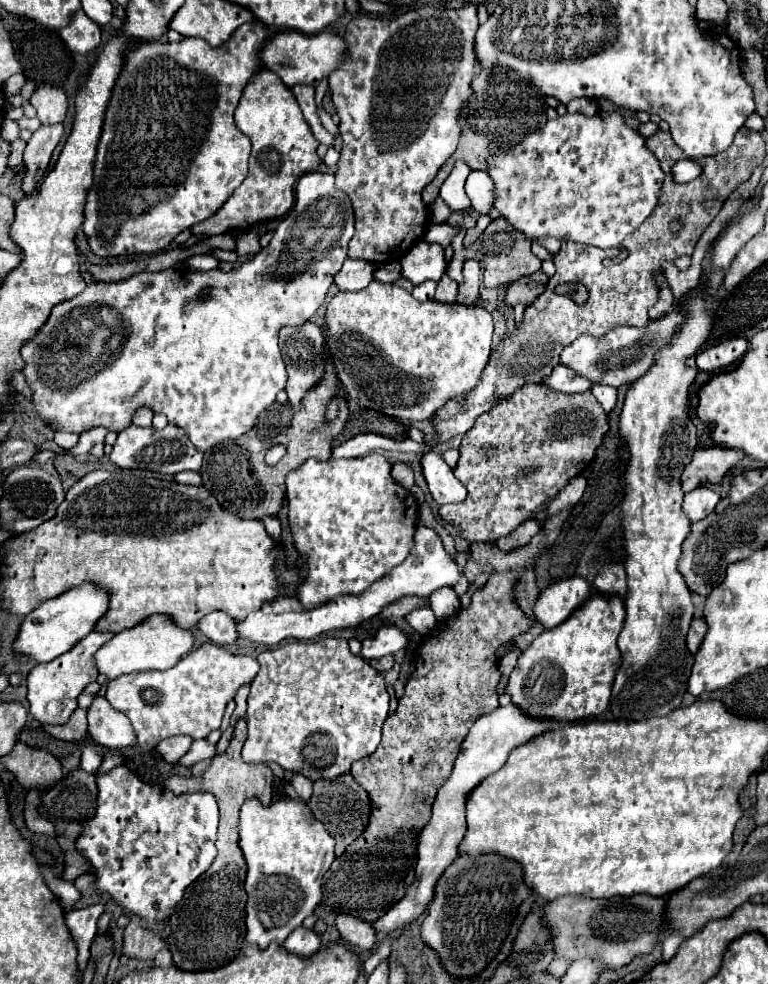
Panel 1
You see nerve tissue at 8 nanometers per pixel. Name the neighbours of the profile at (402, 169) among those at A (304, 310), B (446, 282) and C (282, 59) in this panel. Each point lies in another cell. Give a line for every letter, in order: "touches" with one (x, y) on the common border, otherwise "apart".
A: touches (352, 210)
B: apart
C: touches (341, 56)

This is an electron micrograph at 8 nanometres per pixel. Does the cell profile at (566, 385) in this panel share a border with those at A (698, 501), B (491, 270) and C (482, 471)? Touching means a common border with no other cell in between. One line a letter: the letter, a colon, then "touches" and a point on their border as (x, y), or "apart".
A: apart
B: apart
C: touches (563, 392)

